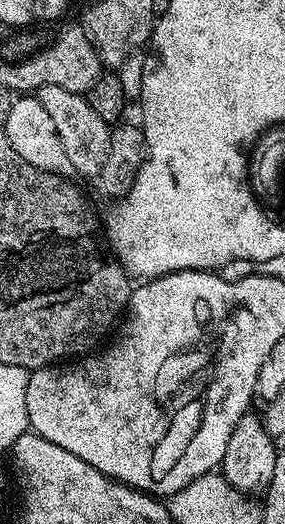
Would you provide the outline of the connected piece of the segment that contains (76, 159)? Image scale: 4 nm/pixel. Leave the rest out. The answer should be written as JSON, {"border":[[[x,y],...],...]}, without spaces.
{"border":[[[56,84],[42,86],[36,91],[36,97],[40,104],[44,104],[44,112],[52,116],[52,124],[56,124],[56,136],[60,136],[60,144],[64,144],[71,169],[86,178],[97,179],[108,157],[111,127],[107,119],[102,117],[93,101],[89,102],[89,97],[68,92]]]}

